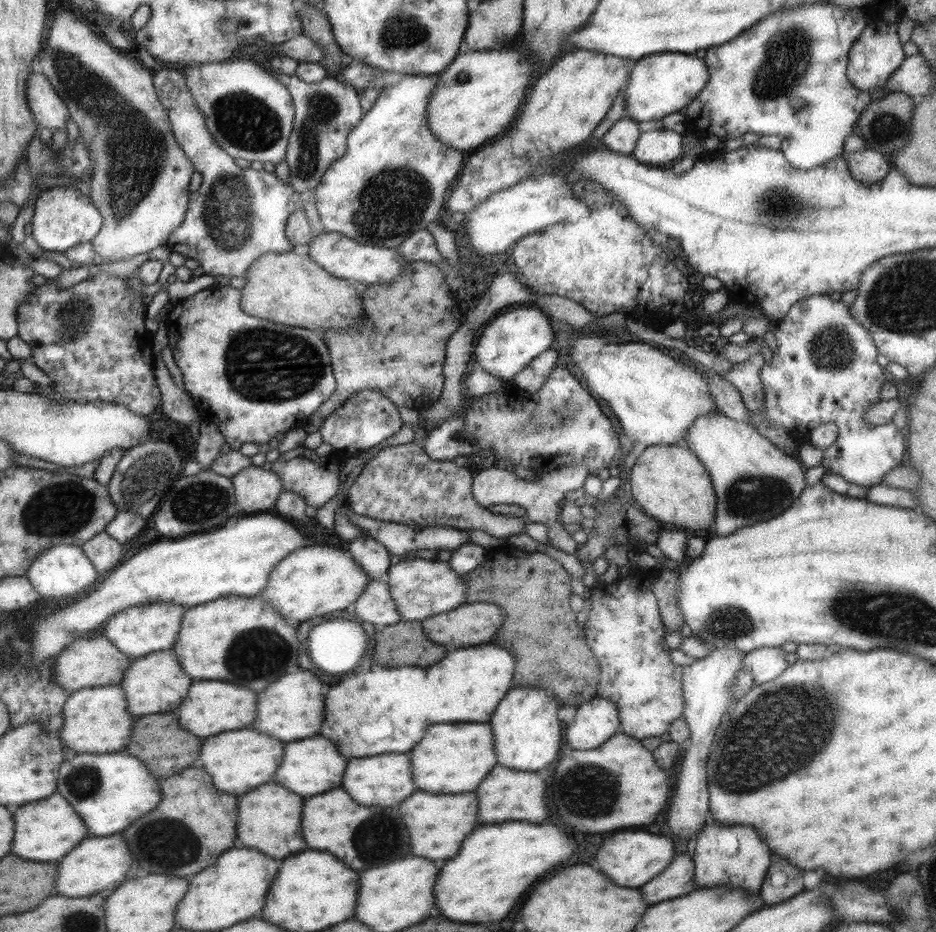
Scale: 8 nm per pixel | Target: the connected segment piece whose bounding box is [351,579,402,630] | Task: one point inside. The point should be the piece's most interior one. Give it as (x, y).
(375, 605)

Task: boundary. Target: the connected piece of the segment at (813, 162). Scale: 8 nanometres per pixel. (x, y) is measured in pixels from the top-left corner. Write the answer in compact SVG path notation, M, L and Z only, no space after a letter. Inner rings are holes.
M825 1L809 3L783 8L730 42L706 49L703 59L710 79L686 106L687 132L702 140L716 135L723 143L748 132L780 136L785 159L802 170L810 170L842 155L848 136L857 133L862 110L872 102L871 93L858 90L847 76L850 49L861 38L869 19L866 13L853 8L844 10ZM795 98L802 98L806 105L796 110L790 104Z

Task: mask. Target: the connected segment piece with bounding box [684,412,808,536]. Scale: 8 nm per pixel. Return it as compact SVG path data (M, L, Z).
M726 414L700 416L692 422L686 436L687 448L704 464L717 497L714 532L728 536L738 529L761 523L790 508L807 487L807 467L795 453L780 450L762 436L750 422L738 422Z

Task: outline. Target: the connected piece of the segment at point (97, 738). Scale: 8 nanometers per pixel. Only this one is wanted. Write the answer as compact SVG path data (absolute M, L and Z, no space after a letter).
M120 685L116 686L92 686L82 688L70 693L68 700L64 703L64 725L58 732L63 746L66 746L68 753L82 752L118 752L126 744L130 743L132 737L132 718L128 712L126 692Z

